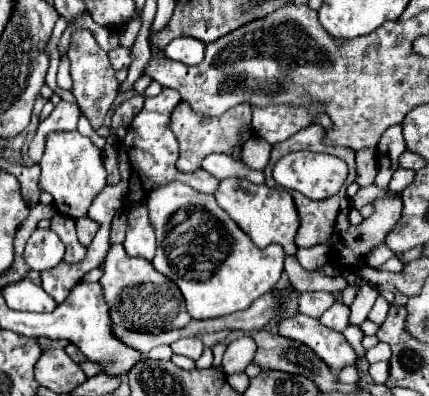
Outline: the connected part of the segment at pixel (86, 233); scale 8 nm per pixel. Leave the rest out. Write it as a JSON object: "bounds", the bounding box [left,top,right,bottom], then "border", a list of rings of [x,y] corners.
{"bounds":[75,217,99,247],"border":[[[81,217],[81,219],[75,221],[75,225],[77,225],[77,237],[79,237],[79,243],[87,247],[87,245],[91,243],[91,239],[95,237],[95,233],[99,231],[99,223],[95,223],[95,221],[89,219],[89,217]]]}

